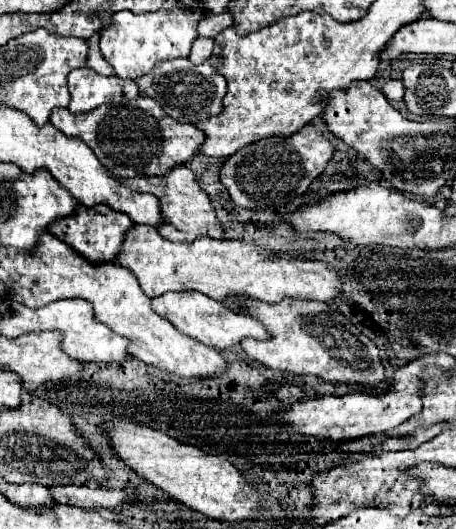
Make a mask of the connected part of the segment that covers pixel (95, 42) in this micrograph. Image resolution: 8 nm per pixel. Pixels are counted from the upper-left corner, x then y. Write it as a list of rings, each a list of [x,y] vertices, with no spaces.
[[[95,32],[91,38],[89,38],[89,56],[87,56],[87,66],[93,68],[97,74],[103,74],[103,76],[111,76],[113,70],[111,70],[111,64],[101,56],[99,52],[99,34]]]

